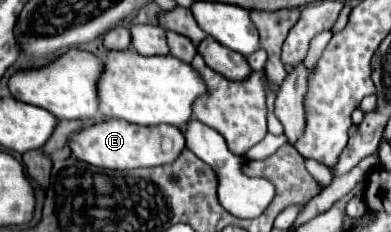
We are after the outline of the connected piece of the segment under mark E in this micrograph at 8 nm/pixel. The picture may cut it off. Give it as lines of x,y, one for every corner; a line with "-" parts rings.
104,120
84,128
70,140
72,154
88,164
108,170
132,170
132,168
154,168
170,164
186,148
186,138
180,128
174,126
136,126
126,120

